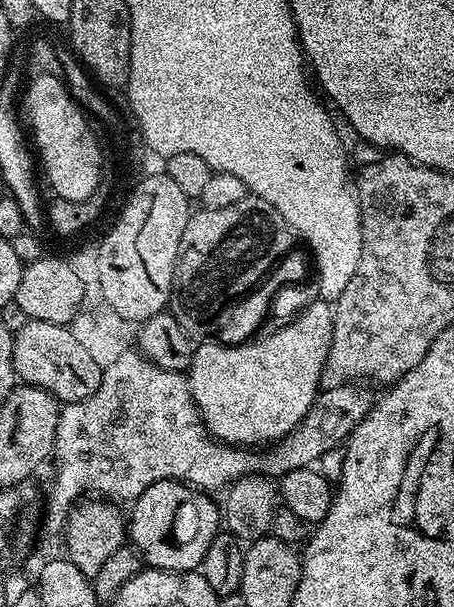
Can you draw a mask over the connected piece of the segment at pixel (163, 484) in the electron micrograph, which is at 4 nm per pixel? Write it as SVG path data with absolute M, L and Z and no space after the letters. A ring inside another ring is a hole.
M159 480L154 482L137 500L131 501L132 516L126 520L126 536L131 547L140 554L141 561L149 568L161 568L167 572L194 572L199 569L202 558L206 558L206 550L210 542L218 535L222 528L222 508L216 504L211 495L200 491L178 480Z

